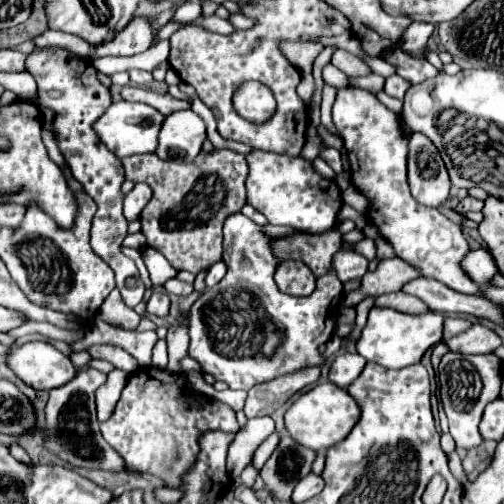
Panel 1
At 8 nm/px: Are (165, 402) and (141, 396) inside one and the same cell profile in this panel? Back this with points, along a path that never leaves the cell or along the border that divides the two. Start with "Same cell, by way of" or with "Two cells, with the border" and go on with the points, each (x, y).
Same cell, by way of (153, 402)

